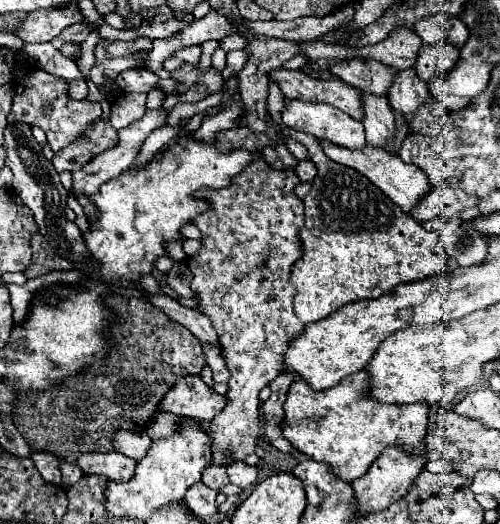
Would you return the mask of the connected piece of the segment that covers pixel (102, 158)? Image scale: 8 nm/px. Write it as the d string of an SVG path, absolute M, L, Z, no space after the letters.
M158 108L158 110L146 110L146 114L144 114L140 120L136 120L134 124L130 124L130 126L118 130L118 146L114 146L114 150L106 150L106 152L98 154L98 158L94 158L94 162L88 162L82 170L78 170L78 172L72 174L72 178L74 178L74 194L86 194L86 196L90 196L90 194L94 194L104 182L108 182L108 180L112 180L112 178L118 178L124 170L128 170L130 164L132 164L132 162L136 160L136 156L140 154L140 148L142 148L144 140L148 138L148 134L150 134L152 130L156 130L156 128L166 126L168 114L170 114L170 110L162 110L162 108Z

